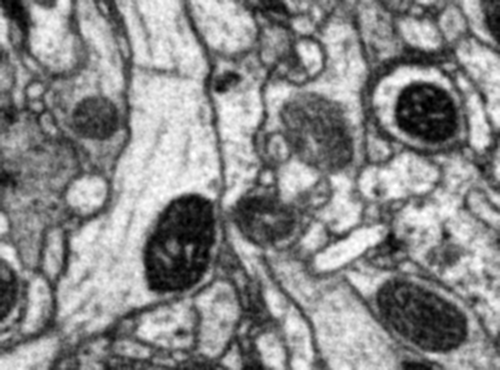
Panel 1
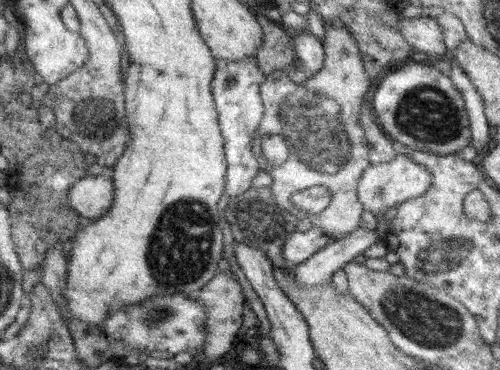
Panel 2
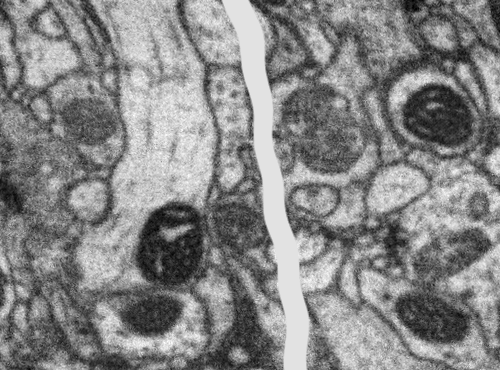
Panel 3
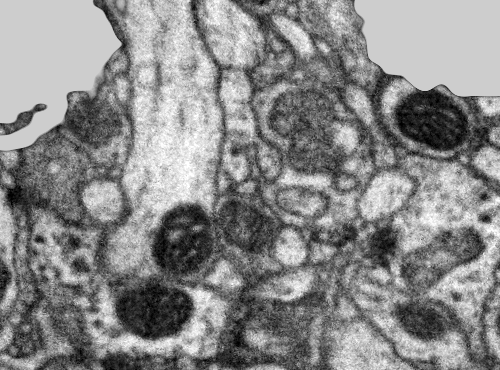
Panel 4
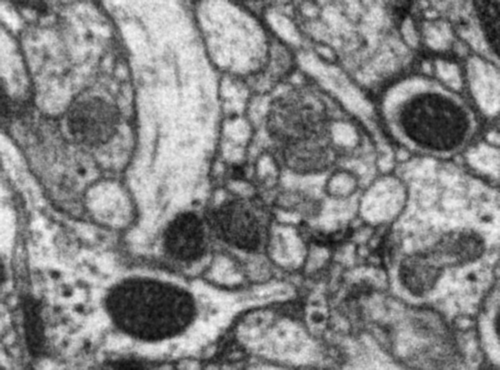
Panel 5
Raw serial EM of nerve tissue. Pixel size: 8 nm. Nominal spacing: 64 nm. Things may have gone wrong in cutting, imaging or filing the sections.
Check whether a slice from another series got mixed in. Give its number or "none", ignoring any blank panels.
none

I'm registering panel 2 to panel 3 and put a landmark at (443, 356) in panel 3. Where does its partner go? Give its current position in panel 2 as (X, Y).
(433, 358)

